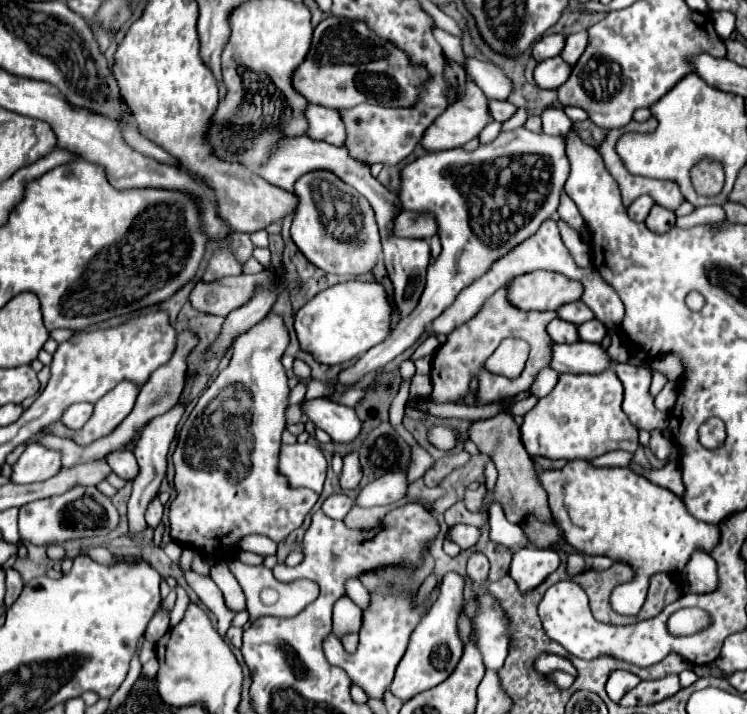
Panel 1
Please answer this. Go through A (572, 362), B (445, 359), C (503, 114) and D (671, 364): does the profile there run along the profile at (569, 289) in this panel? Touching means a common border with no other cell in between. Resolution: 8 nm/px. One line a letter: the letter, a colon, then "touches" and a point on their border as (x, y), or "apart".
A: apart
B: touches (524, 310)
C: apart
D: apart

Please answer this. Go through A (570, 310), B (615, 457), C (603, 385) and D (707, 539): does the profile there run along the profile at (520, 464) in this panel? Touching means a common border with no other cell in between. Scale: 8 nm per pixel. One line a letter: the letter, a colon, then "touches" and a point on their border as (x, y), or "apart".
A: apart
B: apart
C: touches (523, 443)
D: touches (545, 491)

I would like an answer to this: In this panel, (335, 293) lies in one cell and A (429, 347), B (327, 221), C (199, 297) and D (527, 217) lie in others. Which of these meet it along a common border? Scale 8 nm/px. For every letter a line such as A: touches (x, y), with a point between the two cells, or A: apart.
A: apart
B: touches (355, 277)
C: apart
D: touches (373, 346)

